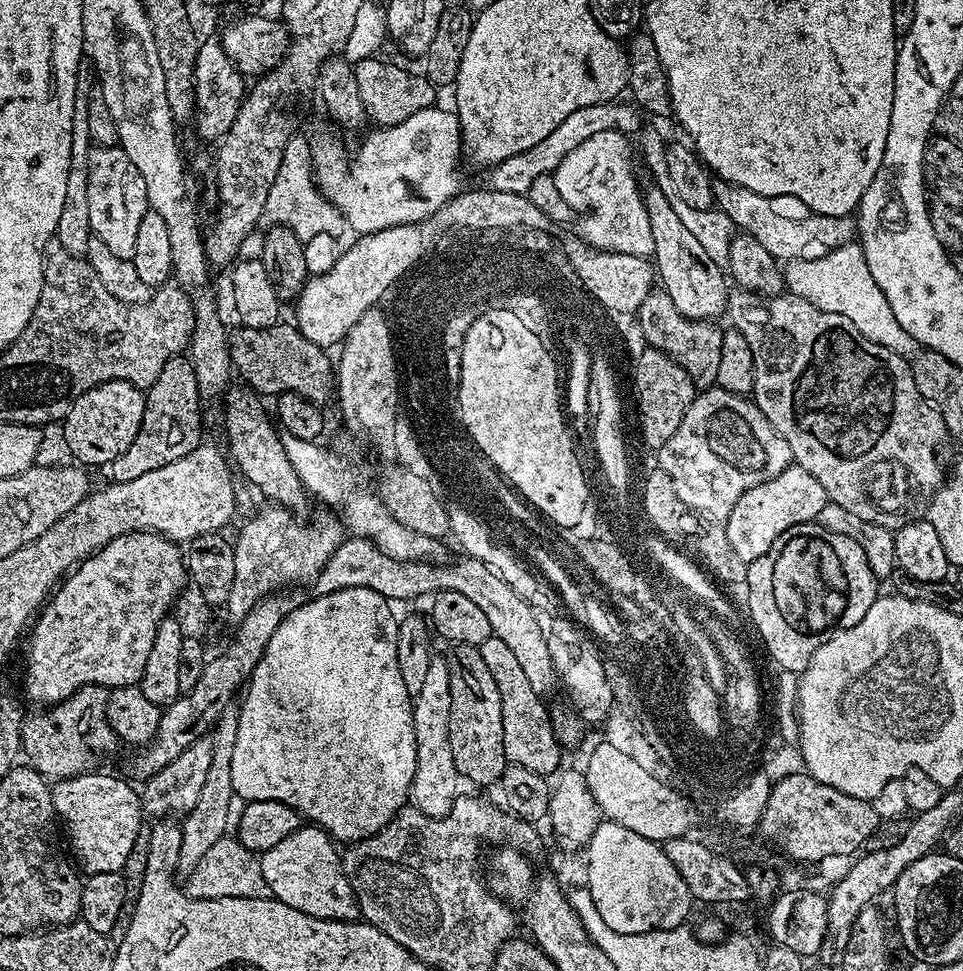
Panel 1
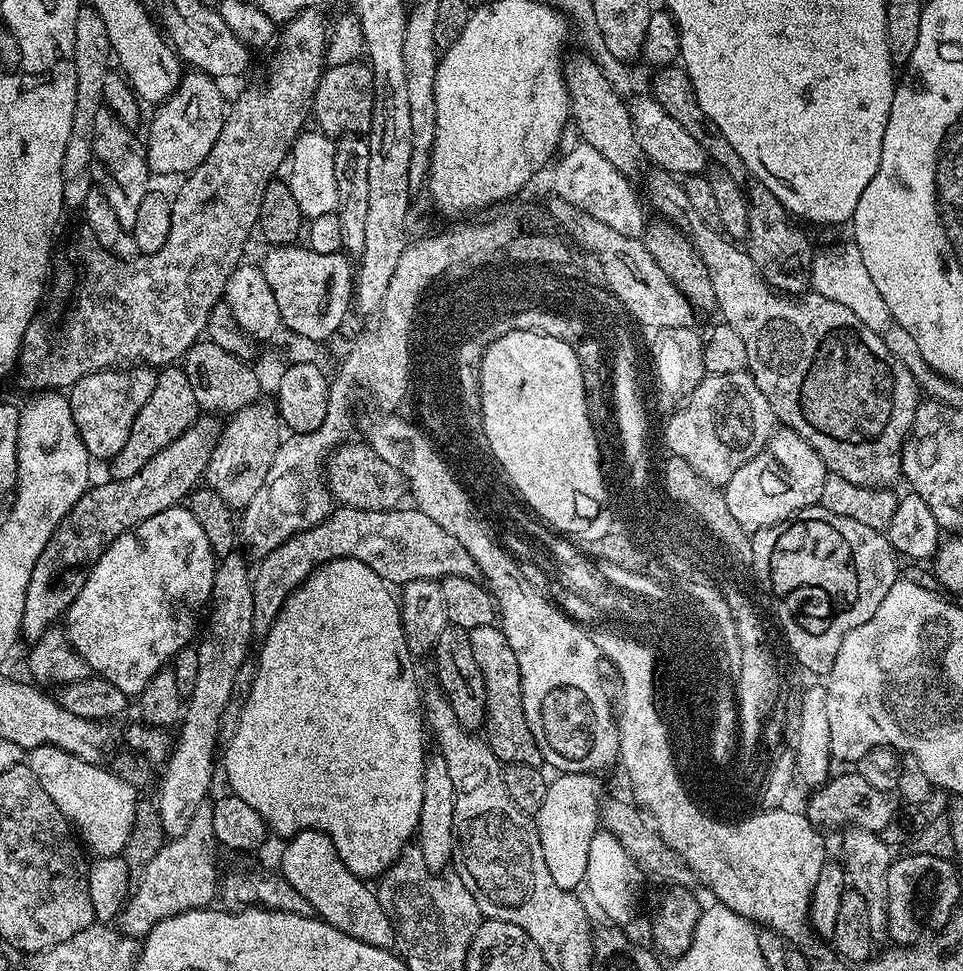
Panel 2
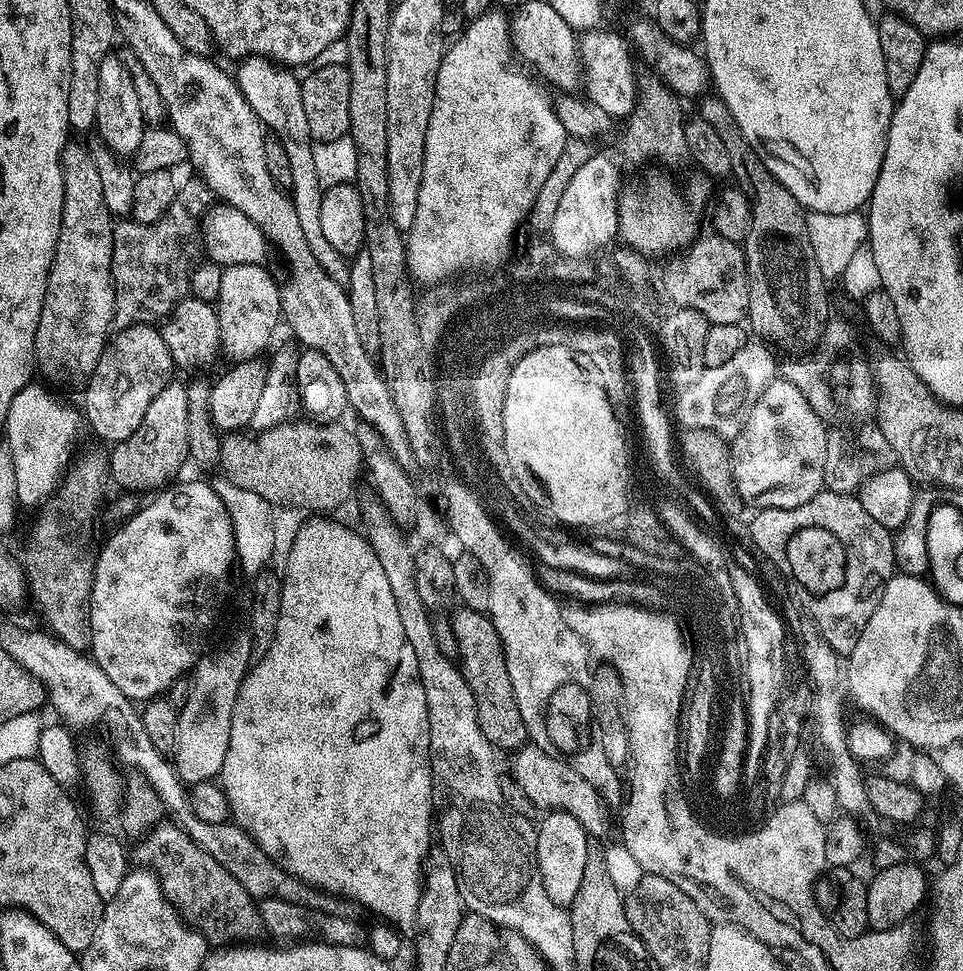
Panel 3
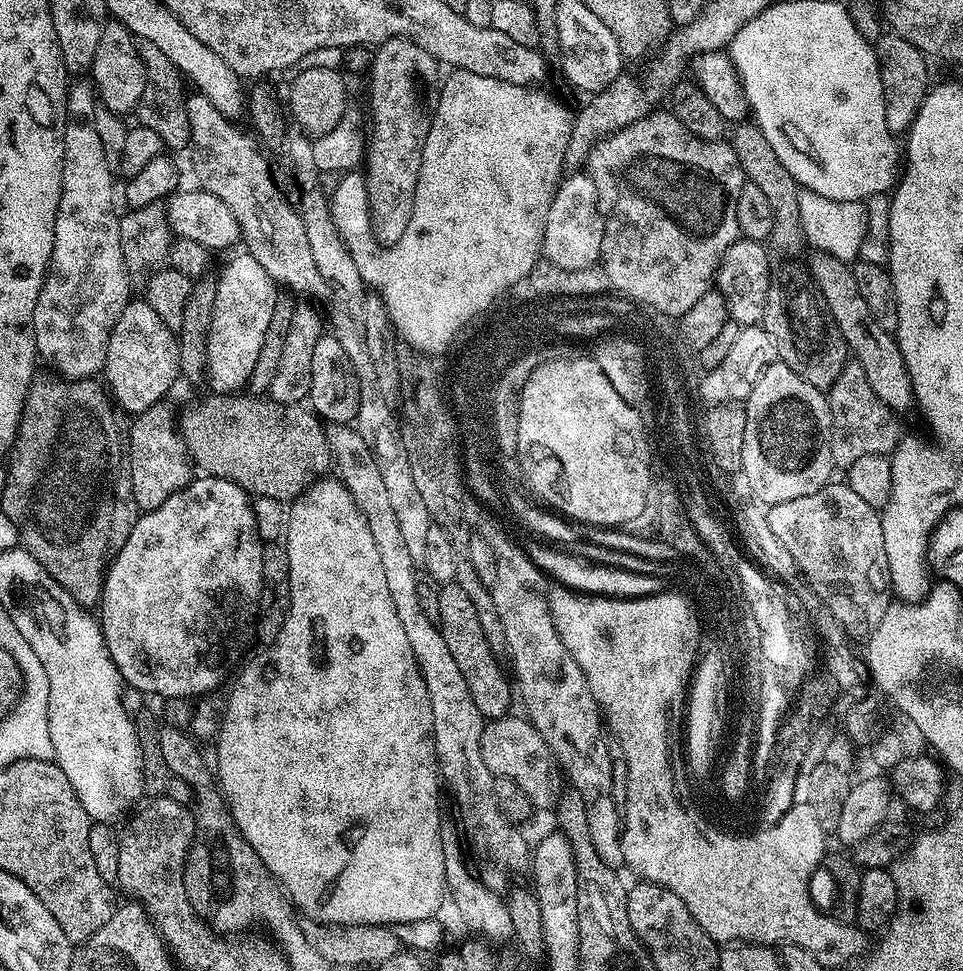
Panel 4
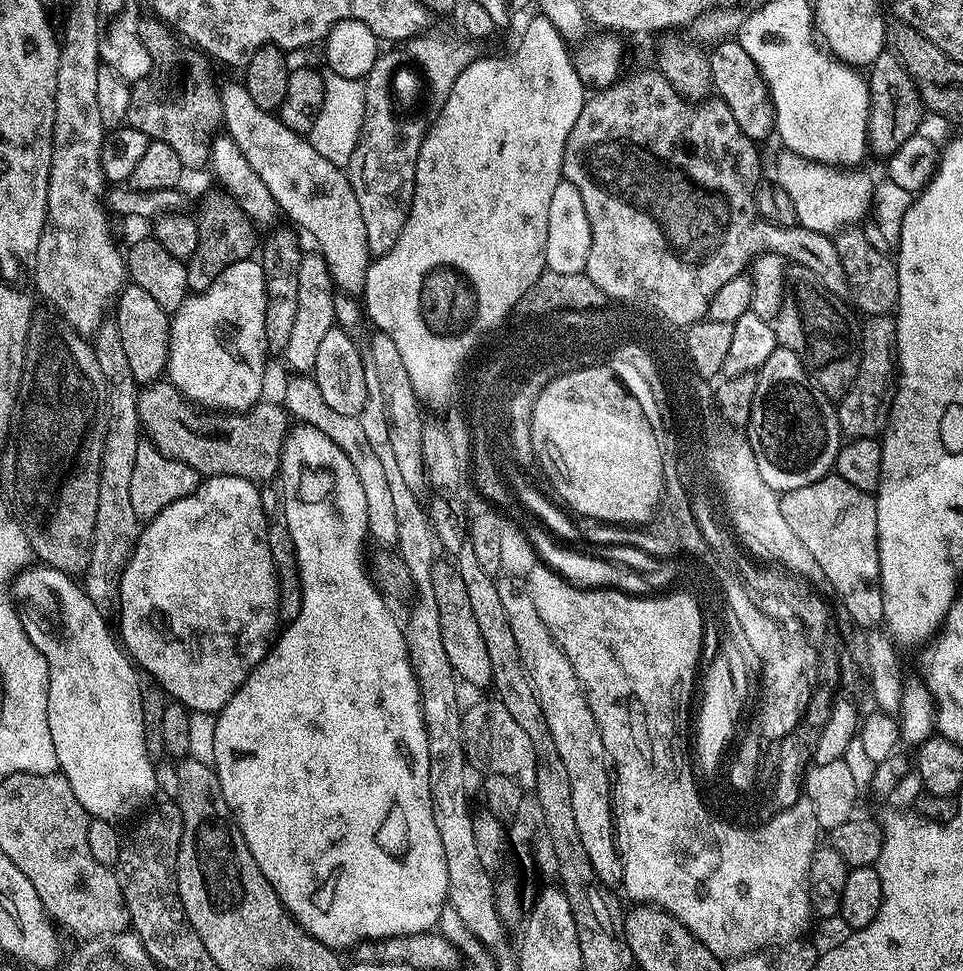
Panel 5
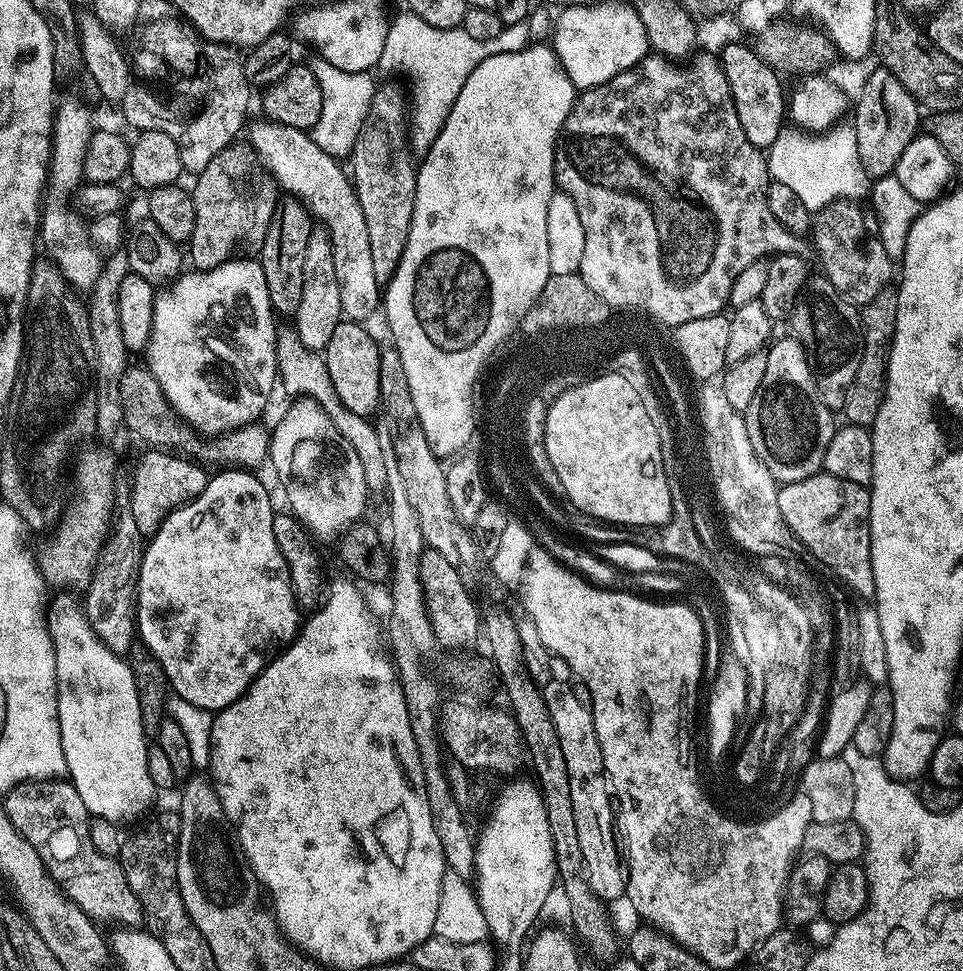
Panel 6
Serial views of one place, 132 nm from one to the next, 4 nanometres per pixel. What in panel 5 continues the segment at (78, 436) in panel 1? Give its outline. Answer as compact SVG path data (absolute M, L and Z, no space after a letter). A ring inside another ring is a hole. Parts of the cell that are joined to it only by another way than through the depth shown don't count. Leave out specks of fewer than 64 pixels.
M128 282L121 289L120 295L114 303L114 323L117 326L118 336L122 340L123 349L126 350L127 361L130 362L131 373L140 386L155 384L165 375L168 367L168 352L172 325L170 314L154 302L142 286Z

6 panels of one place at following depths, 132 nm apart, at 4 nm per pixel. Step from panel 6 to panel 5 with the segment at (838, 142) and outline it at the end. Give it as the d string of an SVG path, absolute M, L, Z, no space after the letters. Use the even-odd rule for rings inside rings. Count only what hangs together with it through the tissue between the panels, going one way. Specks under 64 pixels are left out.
M785 151L784 156L776 160L775 183L779 184L786 194L790 194L790 202L794 204L794 214L796 215L796 224L806 230L820 232L824 236L839 234L846 228L859 225L863 216L869 215L872 206L872 190L874 180L868 176L842 176L841 171L831 170L829 167L821 164L805 161L800 156L793 155L790 151Z

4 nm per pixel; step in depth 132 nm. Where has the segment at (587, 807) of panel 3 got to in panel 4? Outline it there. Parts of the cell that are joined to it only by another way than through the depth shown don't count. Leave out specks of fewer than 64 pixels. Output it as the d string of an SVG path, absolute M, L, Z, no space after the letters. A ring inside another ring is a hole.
M509 714L485 723L482 736L482 758L493 777L514 782L529 798L533 809L555 809L563 797L564 778L545 739L525 717Z

